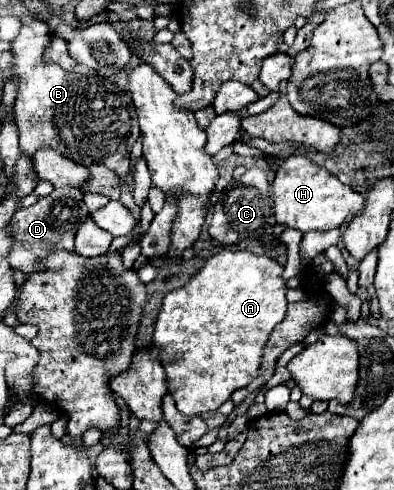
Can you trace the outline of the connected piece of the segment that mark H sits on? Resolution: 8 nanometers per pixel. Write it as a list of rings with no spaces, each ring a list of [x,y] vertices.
[[[304,155],[288,157],[272,183],[274,189],[274,217],[278,225],[306,231],[330,231],[340,227],[344,221],[354,217],[366,203],[366,199],[350,189],[348,185],[340,183],[336,175],[318,167]]]

